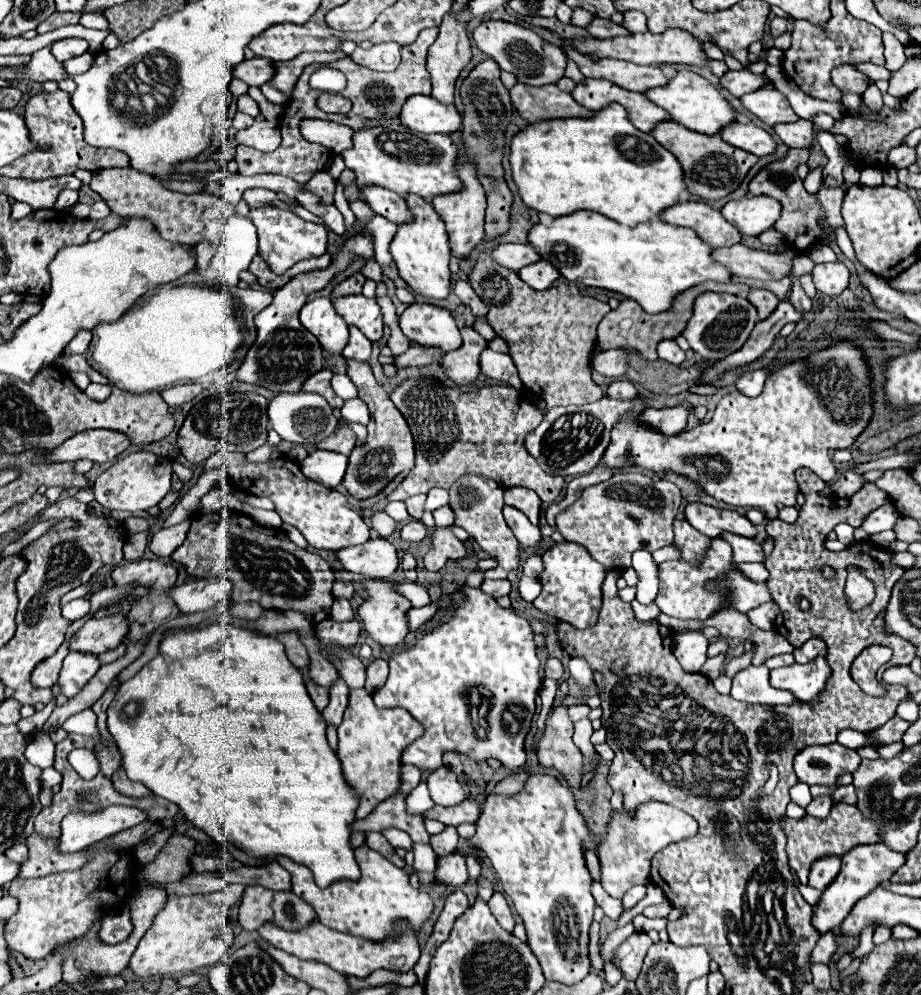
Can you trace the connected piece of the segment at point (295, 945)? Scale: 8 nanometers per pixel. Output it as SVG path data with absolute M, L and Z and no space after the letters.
M315 920L315 924L309 924L301 932L285 932L283 928L277 928L275 924L265 924L265 928L259 930L259 936L265 942L269 942L273 948L285 950L301 960L323 962L341 974L357 976L357 978L367 978L371 972L375 972L379 968L407 972L419 960L417 936L407 936L405 940L397 940L397 944L365 944L365 940L357 940L355 936L325 928L319 920Z

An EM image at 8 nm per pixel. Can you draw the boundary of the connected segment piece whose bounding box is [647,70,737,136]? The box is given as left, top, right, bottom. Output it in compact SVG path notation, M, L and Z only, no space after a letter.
M681 70L677 72L677 76L673 80L669 80L669 86L665 88L655 88L647 92L649 98L653 98L653 102L661 108L665 108L675 122L683 124L685 128L693 130L693 132L701 132L701 134L719 134L727 124L737 120L737 112L733 110L733 106L725 100L725 96L705 78L701 78L695 72L689 70Z

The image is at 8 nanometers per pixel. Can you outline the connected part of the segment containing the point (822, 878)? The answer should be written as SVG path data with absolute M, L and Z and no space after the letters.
M829 858L817 860L817 864L813 864L813 872L809 874L809 886L823 892L835 880L839 868L841 868L841 860L829 860Z

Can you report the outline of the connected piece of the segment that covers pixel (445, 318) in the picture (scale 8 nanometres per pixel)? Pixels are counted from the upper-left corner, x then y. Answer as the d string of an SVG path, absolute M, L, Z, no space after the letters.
M411 304L401 314L399 326L411 342L439 348L443 354L461 346L461 332L451 312L431 304Z

